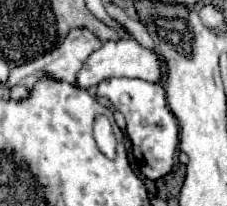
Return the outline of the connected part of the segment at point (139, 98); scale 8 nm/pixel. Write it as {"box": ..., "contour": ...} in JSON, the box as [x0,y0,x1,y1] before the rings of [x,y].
{"box":[97,79,179,179],"contour":[[[105,79],[97,87],[97,95],[107,97],[125,115],[127,135],[133,143],[133,155],[139,161],[141,173],[149,179],[159,179],[167,175],[175,165],[179,133],[175,115],[167,107],[163,85],[143,79]]]}

